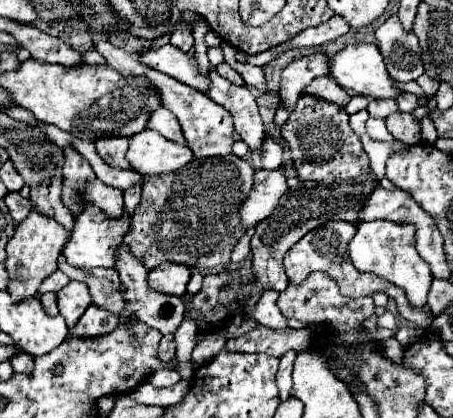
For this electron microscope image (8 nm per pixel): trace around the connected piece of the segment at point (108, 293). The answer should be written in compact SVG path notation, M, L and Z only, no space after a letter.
M59 256L59 270L65 272L71 280L79 280L89 286L93 306L121 316L125 308L125 300L119 294L121 282L119 282L119 274L115 274L113 268L79 270L79 268L67 266L67 262L63 262L63 256Z

